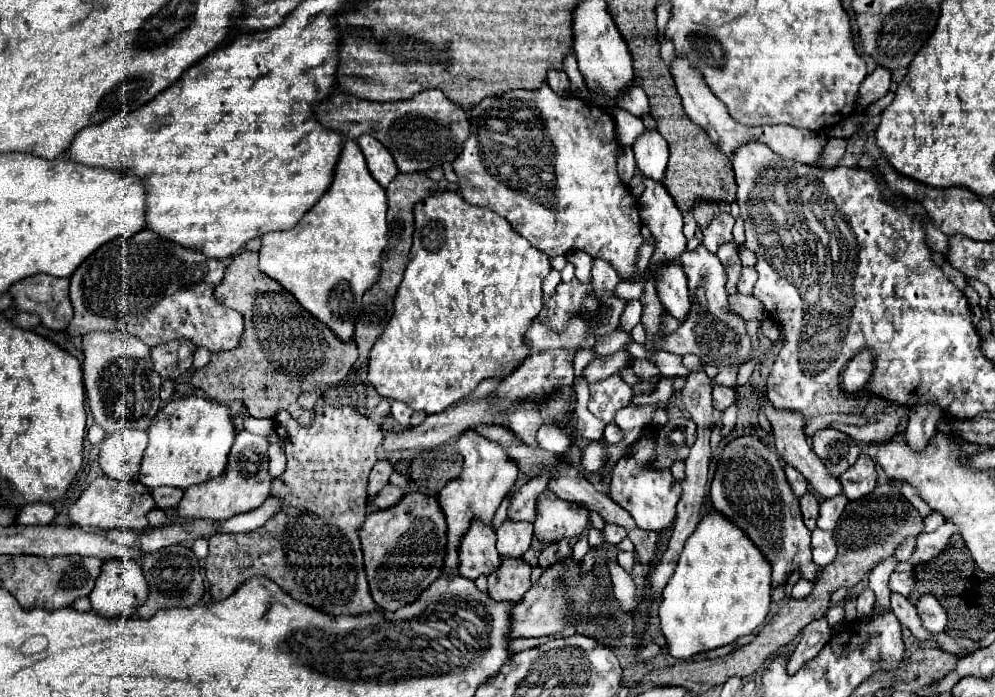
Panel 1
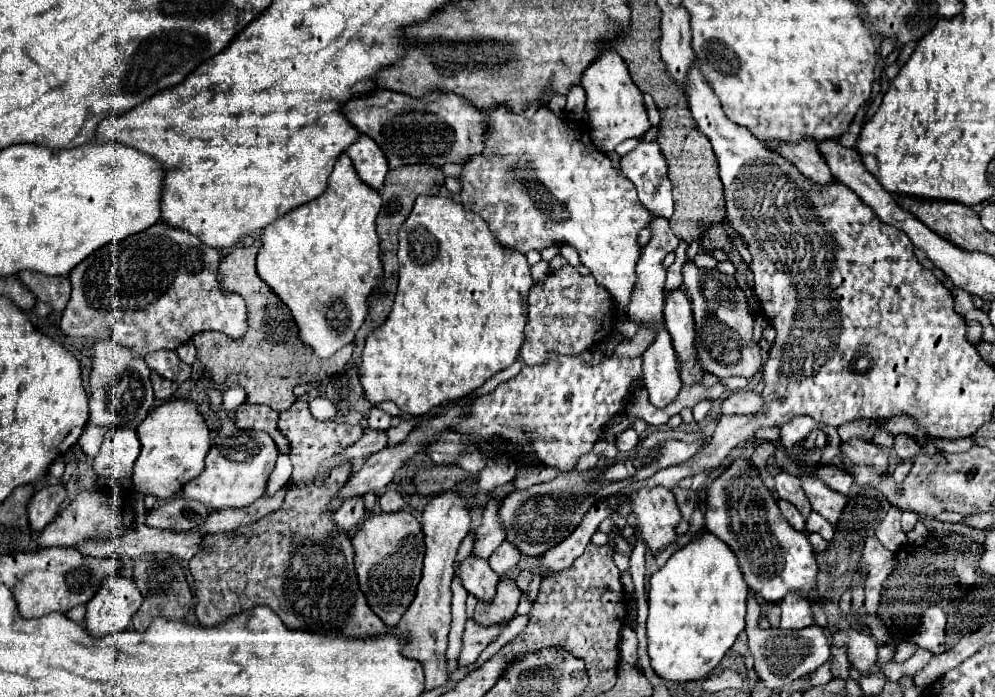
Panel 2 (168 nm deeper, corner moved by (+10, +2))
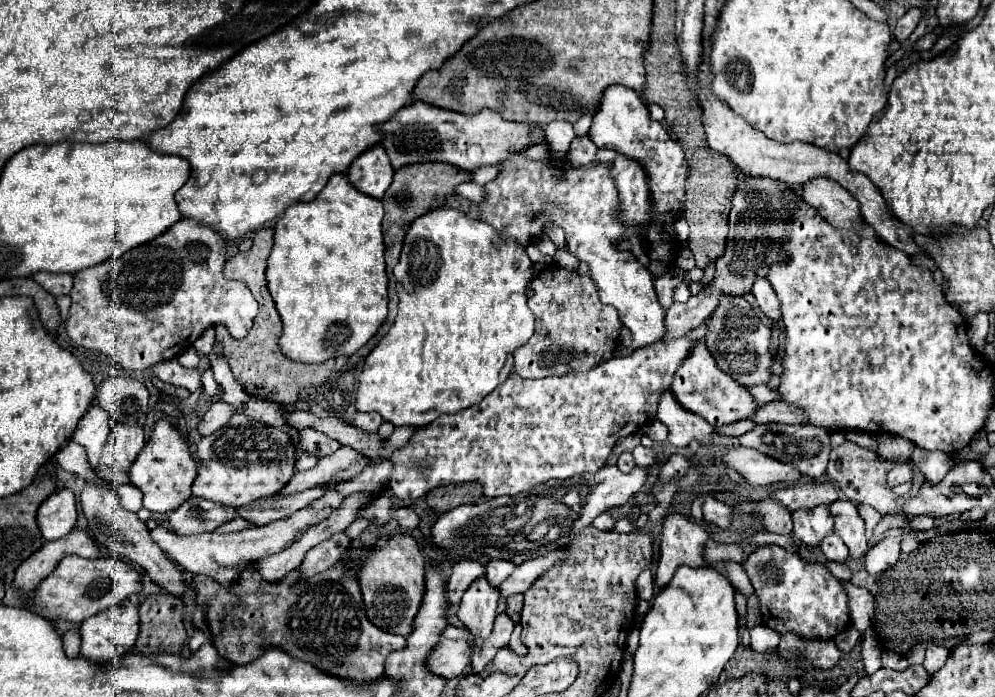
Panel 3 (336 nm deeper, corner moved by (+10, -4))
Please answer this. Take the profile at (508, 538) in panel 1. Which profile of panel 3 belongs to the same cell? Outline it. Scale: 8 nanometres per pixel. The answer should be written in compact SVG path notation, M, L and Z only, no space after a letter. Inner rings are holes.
M490 560L486 566L486 578L490 580L492 586L500 586L514 572L514 568L516 564L508 560Z

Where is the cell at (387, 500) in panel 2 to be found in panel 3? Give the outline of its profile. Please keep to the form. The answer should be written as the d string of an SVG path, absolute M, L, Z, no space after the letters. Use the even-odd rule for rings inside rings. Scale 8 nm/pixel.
M404 506L404 508L396 508L396 510L394 510L394 516L396 516L398 524L404 526L404 528L416 528L418 522L420 522L418 514L416 514L412 508L408 508L408 506Z

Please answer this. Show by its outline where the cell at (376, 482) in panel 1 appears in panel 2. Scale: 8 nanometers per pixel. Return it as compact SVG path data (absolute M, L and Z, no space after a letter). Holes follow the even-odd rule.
M348 498L338 512L334 512L334 526L342 532L352 532L362 520L364 520L364 500L360 498Z

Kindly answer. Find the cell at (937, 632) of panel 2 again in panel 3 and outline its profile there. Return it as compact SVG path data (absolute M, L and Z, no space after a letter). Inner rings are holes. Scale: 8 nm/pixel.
M928 644L922 666L928 670L928 674L934 674L934 672L938 672L944 666L944 662L948 660L948 654L950 654L948 648L936 646L936 644Z

